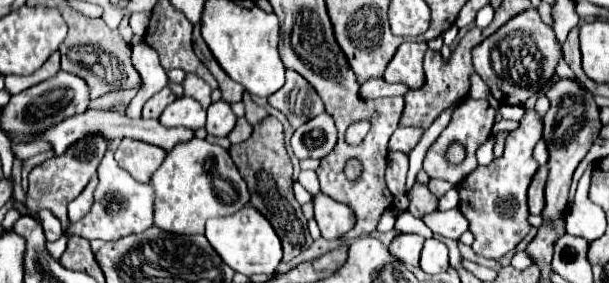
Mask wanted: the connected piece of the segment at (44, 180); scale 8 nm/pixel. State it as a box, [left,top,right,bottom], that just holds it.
[27,136,107,232]

